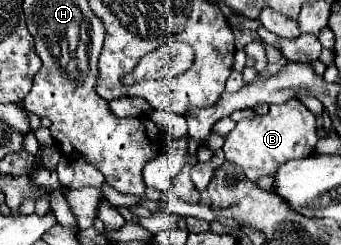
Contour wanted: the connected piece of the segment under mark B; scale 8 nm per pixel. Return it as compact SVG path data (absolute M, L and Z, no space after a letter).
M290 99L282 105L270 105L268 115L256 115L254 119L242 119L236 123L236 127L226 135L222 149L226 159L240 165L250 181L258 181L264 175L274 175L284 161L312 155L316 141L318 133L314 113L298 99Z

